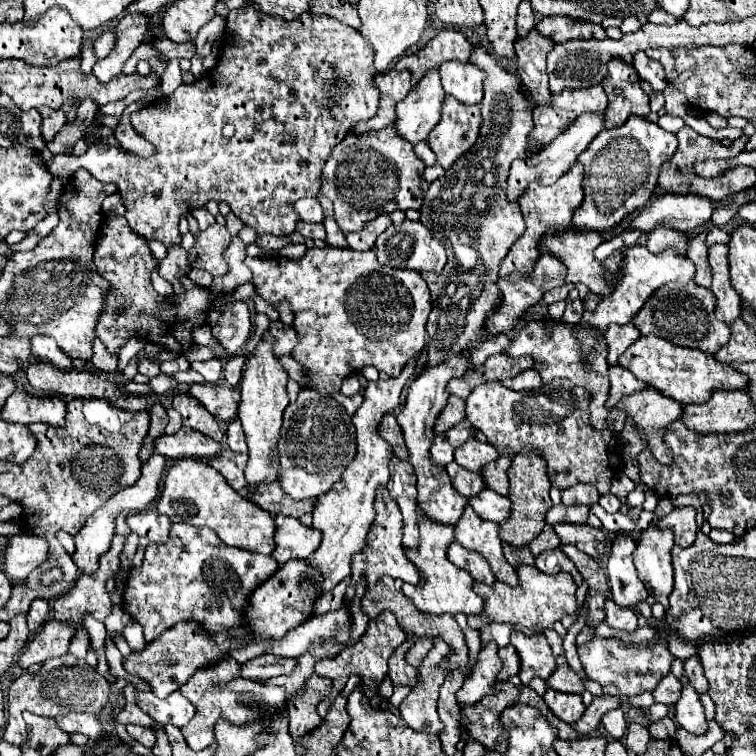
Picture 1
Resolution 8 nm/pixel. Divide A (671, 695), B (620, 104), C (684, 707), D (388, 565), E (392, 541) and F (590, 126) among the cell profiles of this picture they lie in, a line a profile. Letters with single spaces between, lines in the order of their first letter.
A
B
C
D E
F

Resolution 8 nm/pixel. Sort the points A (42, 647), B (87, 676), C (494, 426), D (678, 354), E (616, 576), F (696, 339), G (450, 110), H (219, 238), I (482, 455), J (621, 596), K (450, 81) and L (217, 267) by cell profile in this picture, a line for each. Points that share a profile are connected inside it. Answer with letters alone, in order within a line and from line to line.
A
B
C
D
E J
F
G
H L
I
K

